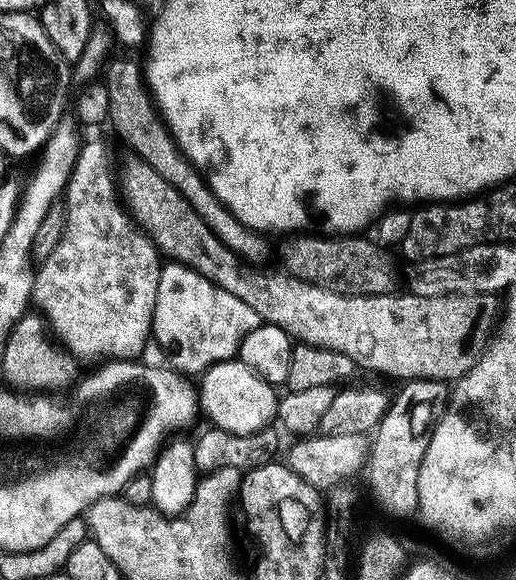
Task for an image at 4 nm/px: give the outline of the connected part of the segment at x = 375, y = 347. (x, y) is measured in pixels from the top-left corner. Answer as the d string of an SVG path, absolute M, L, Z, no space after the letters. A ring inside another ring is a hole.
M137 159L130 161L126 175L123 178L121 176L120 191L130 215L142 226L143 232L159 251L165 256L167 253L171 262L195 269L200 275L204 275L204 279L228 291L228 295L236 295L236 299L248 303L248 307L252 307L252 311L260 315L263 323L280 327L291 339L306 345L315 345L318 349L331 349L340 355L348 355L348 359L352 359L359 370L371 369L374 373L384 373L388 377L402 377L403 382L457 382L458 378L463 377L482 358L491 344L492 334L500 321L498 293L422 298L411 291L391 291L376 293L373 297L349 297L333 293L324 287L316 287L312 283L304 283L285 271L265 273L258 269L262 267L244 264L243 258L224 247L224 243L220 243L220 239L212 235L208 223L204 223L204 219L200 219L200 215L196 215L196 211L188 207L188 199L184 199L184 195L176 191L176 187L160 179L160 175L156 175L156 171L148 167L148 163Z

